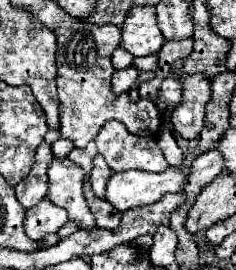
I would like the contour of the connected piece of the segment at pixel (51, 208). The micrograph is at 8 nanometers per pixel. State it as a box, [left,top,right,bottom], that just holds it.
[25,197,69,241]

